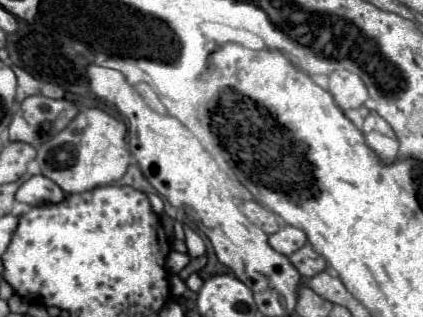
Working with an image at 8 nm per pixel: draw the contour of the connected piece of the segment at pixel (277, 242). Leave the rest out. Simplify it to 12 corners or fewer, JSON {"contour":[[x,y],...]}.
{"contour":[[284,226],[268,236],[280,254],[294,254],[306,244],[306,234]]}

